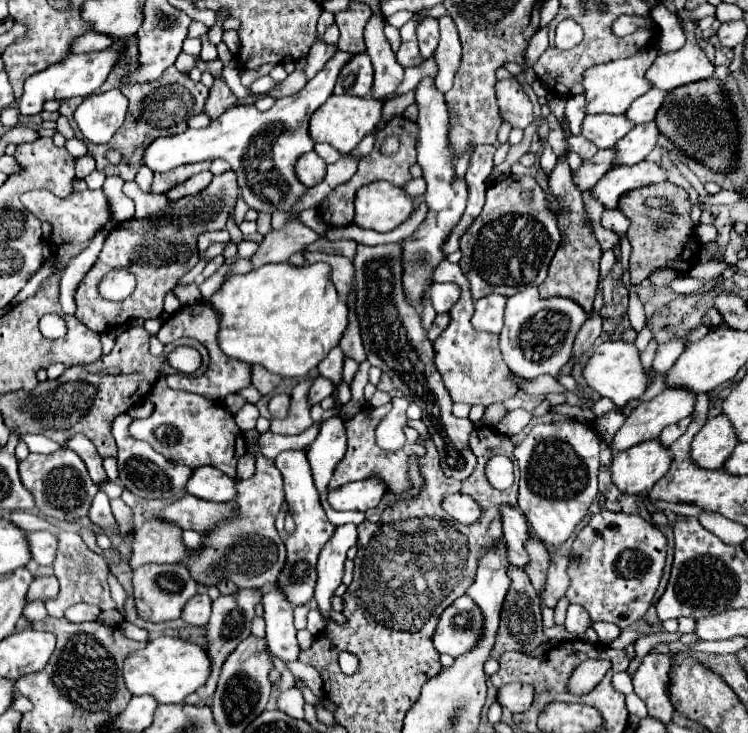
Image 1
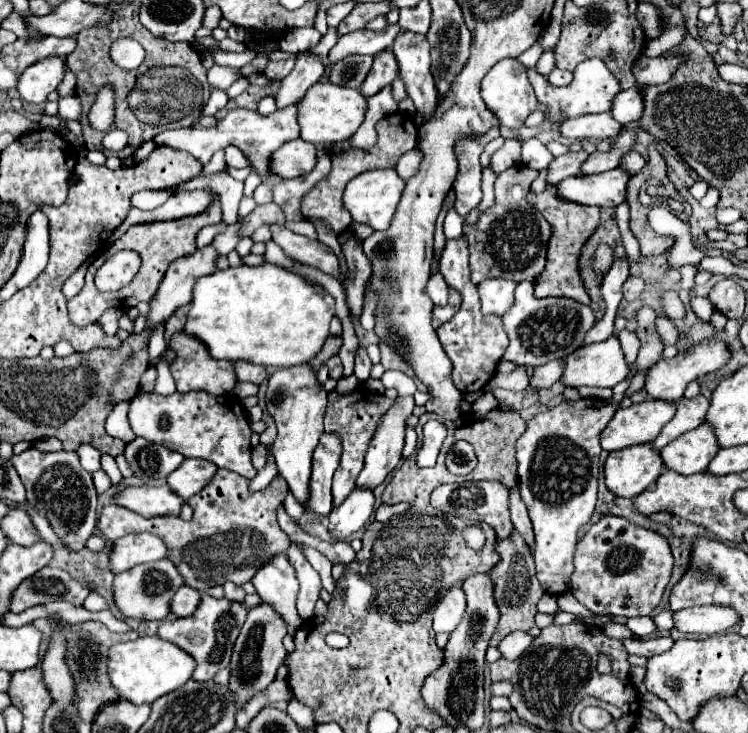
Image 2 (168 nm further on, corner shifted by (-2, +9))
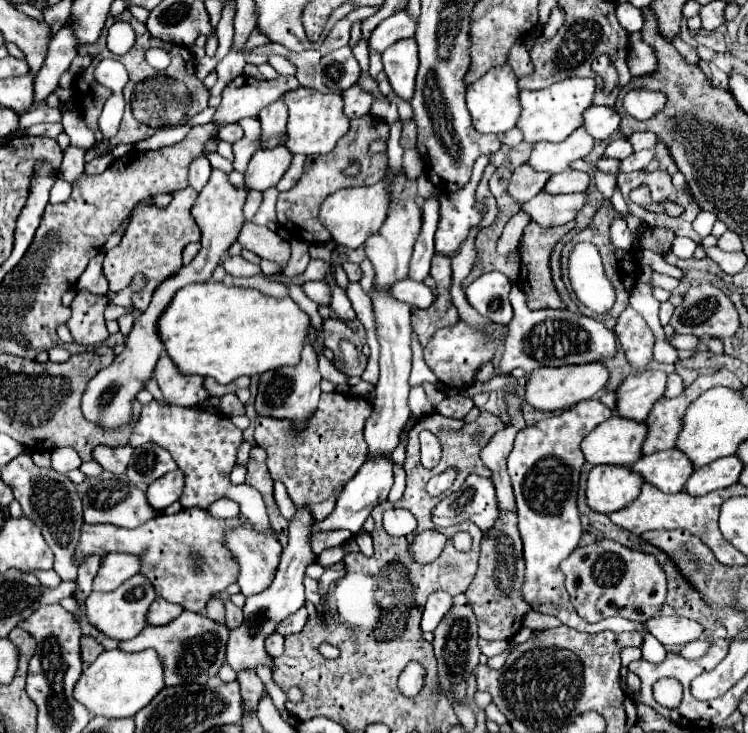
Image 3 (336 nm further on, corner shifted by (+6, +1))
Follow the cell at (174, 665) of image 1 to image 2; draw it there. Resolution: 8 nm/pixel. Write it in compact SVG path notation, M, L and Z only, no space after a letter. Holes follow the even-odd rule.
M140 637L136 641L116 643L108 653L108 675L112 685L120 693L122 699L128 699L136 705L152 703L154 699L180 689L196 669L196 661L192 655L182 651L178 645L164 641L160 637Z

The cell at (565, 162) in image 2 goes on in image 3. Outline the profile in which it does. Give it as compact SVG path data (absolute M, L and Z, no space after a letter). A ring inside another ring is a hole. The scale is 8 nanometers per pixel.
M522 165L512 173L512 179L510 179L510 185L506 187L506 193L512 195L512 199L518 203L526 203L536 193L542 191L548 177L550 175L540 175L540 173L532 171L528 165Z

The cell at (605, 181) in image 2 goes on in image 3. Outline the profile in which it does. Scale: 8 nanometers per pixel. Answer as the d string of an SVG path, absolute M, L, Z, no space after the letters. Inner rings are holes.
M538 193L534 199L524 203L520 209L530 217L530 221L540 227L554 227L570 223L576 213L586 203L586 193L580 195L546 195Z

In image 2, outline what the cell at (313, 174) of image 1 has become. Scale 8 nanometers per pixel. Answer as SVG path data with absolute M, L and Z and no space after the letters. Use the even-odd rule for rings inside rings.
M304 139L284 143L276 155L272 155L272 171L282 179L308 175L316 165L316 147Z

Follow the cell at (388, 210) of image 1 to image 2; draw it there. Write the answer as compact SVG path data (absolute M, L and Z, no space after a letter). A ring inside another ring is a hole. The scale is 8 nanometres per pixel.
M374 169L368 173L358 175L356 179L352 179L344 191L344 207L350 211L352 219L358 223L368 223L372 225L372 229L380 231L380 229L388 229L392 215L398 207L402 189L404 189L404 179L398 177L398 173L394 169Z

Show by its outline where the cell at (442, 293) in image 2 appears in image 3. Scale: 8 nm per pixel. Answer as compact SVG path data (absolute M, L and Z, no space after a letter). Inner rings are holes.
M402 279L392 283L392 287L388 287L388 293L398 299L408 303L410 307L420 307L420 309L428 309L432 305L432 291L430 287L426 287L424 283L416 283L412 279Z

